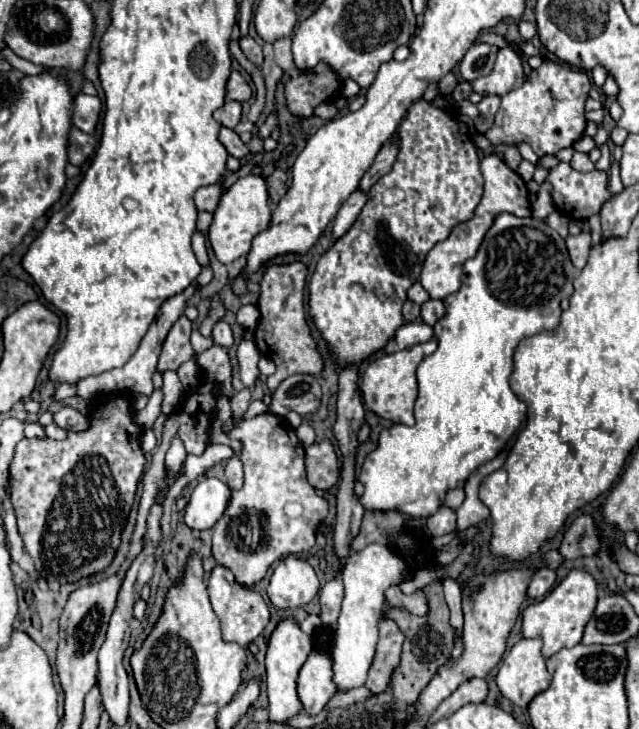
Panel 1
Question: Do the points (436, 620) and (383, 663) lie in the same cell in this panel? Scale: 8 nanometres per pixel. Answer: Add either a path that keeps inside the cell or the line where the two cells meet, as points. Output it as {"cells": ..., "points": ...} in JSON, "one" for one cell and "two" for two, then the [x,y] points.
{"cells":"two","points":[[385,615],[397,623],[399,629],[403,631],[406,637],[402,648],[401,662],[393,671],[391,686]]}

